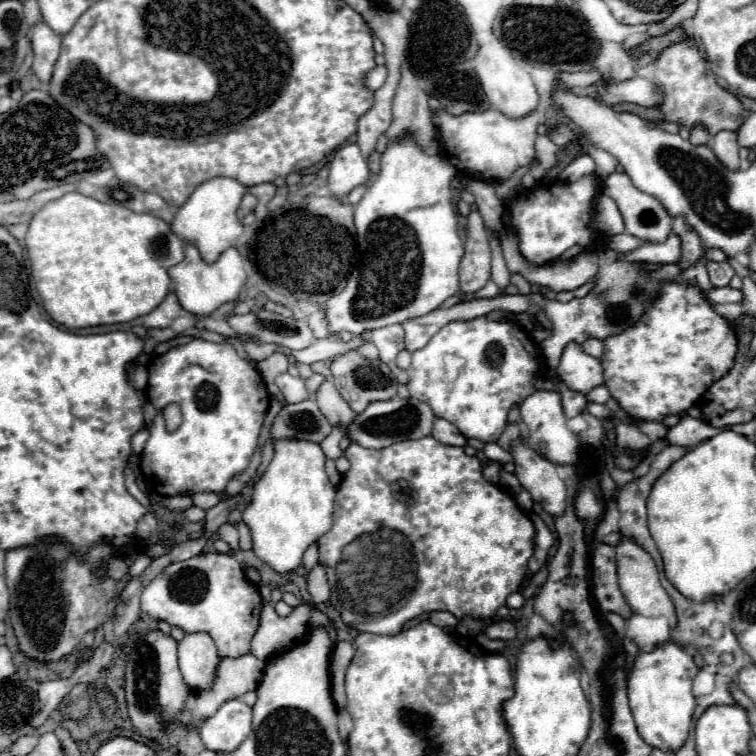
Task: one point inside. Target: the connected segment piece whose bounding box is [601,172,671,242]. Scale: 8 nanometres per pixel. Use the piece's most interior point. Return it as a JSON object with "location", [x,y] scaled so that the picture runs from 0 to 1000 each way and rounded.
{"location":[852,287]}

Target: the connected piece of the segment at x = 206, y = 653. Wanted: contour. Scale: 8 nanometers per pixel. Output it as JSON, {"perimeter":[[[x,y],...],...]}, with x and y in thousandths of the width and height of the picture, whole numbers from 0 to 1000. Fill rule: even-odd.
{"perimeter":[[[274,836],[245,839],[237,849],[237,886],[253,913],[279,907],[287,878],[290,865]]]}

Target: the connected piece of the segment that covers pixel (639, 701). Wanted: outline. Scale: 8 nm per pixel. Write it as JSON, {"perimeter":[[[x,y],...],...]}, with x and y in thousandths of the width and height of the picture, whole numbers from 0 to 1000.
{"perimeter":[[[877,849],[864,860],[845,860],[829,892],[832,934],[848,976],[869,992],[890,995],[903,987],[911,974],[914,947],[919,939],[919,921],[914,915],[917,897],[925,889],[925,873],[914,857],[896,849]]]}

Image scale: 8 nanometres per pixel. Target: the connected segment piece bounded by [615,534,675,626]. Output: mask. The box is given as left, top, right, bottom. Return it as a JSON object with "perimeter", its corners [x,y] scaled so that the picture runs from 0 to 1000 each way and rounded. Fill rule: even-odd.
{"perimeter":[[[821,706],[819,720],[813,722],[816,728],[816,762],[819,762],[819,778],[829,794],[829,799],[835,802],[835,807],[840,812],[877,812],[885,820],[888,828],[893,828],[893,804],[890,796],[885,794],[882,783],[874,778],[872,770],[872,754],[864,743],[864,738],[853,730],[851,722],[845,722],[835,709]]]}

